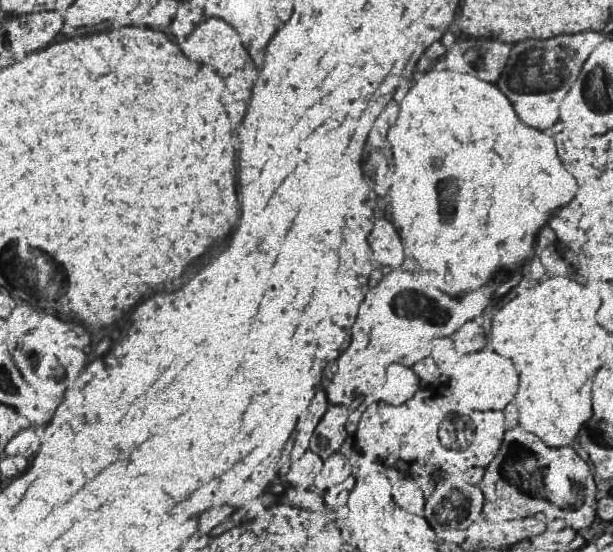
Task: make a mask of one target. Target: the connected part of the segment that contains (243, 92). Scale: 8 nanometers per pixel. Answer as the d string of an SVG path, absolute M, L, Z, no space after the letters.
M209 18L205 22L201 22L187 38L179 40L179 48L189 60L199 62L199 64L209 64L223 76L223 80L225 80L223 106L231 118L231 124L237 126L249 106L251 90L253 90L253 84L257 82L257 72L259 72L257 66L253 64L247 48L243 46L239 32L221 18Z

